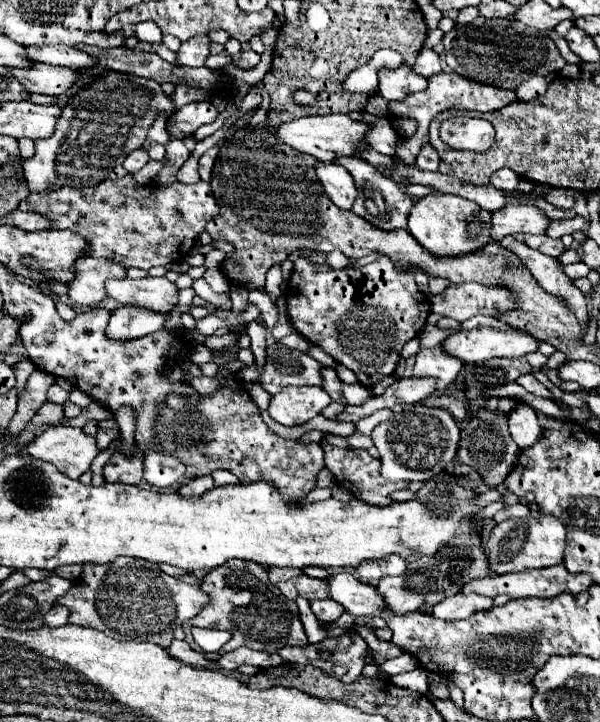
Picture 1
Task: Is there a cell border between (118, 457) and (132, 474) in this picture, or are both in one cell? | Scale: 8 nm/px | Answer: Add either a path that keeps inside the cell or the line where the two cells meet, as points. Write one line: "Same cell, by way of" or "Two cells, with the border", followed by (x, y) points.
Same cell, by way of (127, 466)

